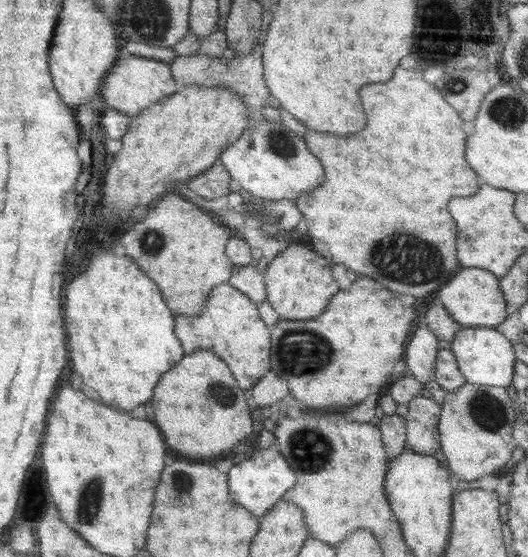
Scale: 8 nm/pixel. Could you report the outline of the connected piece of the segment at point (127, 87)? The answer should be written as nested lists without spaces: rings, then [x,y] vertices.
[[[122,50],[118,61],[105,80],[101,96],[102,104],[116,108],[126,115],[136,117],[147,108],[159,104],[164,98],[176,94],[180,87],[170,63],[135,56],[127,50]]]

